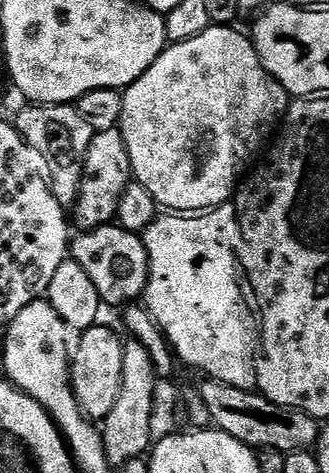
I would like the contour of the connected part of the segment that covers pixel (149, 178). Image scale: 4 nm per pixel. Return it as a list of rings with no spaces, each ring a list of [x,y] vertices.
[[[212,25],[206,31],[202,31],[202,35],[198,35],[194,39],[186,39],[185,41],[169,44],[158,60],[134,84],[127,86],[123,90],[123,94],[124,102],[122,103],[122,115],[120,116],[118,128],[122,139],[126,143],[126,151],[130,155],[133,178],[150,193],[155,199],[157,206],[164,208],[165,205],[168,208],[165,210],[183,211],[188,215],[216,209],[218,206],[229,204],[233,200],[234,194],[238,189],[238,182],[241,180],[240,172],[244,168],[247,170],[257,160],[256,152],[260,148],[262,148],[261,150],[265,148],[264,140],[268,136],[270,136],[269,138],[273,136],[278,122],[288,112],[290,104],[290,94],[268,74],[266,67],[260,62],[260,56],[256,53],[256,46],[252,44],[245,34],[243,37],[236,30],[236,27],[226,25]]]

